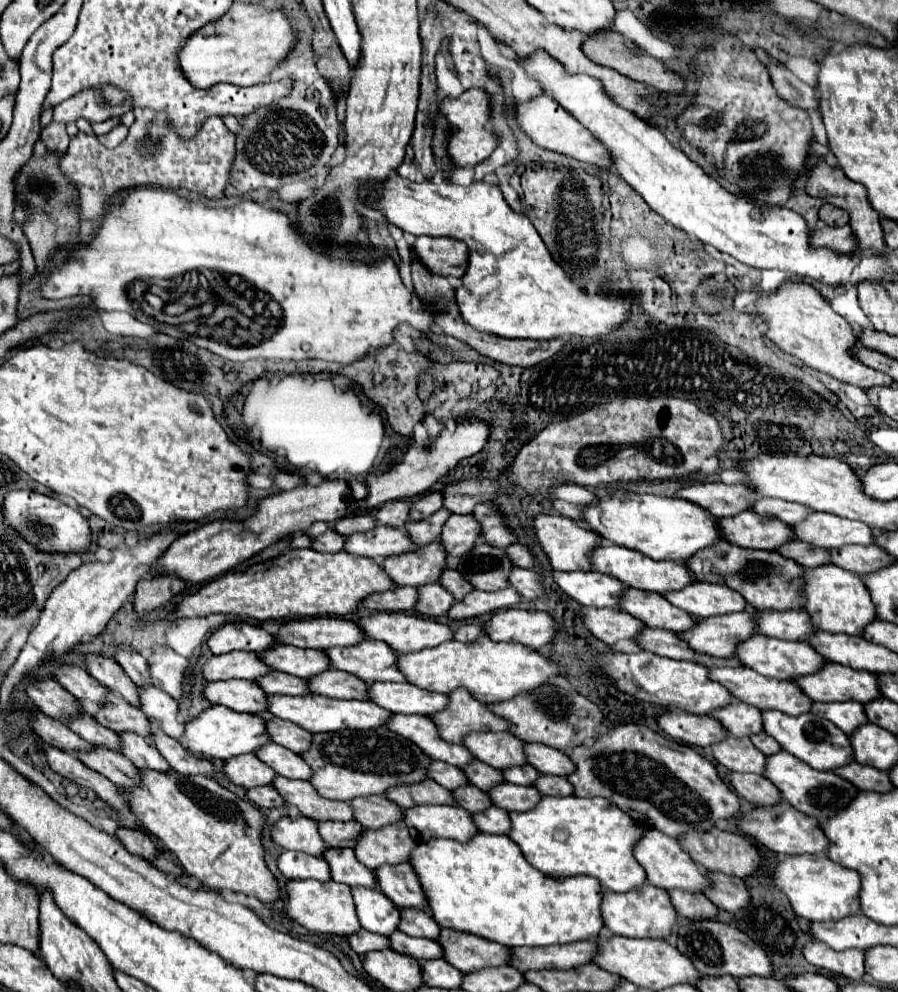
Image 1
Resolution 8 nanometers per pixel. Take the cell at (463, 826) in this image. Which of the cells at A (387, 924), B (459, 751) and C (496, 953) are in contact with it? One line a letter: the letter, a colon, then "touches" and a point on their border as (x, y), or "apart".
A: apart
B: apart
C: apart

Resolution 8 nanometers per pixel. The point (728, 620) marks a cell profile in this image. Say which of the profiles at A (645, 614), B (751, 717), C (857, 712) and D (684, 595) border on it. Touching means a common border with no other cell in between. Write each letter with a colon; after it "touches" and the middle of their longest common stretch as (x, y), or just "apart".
A: touches (689, 628)
B: apart
C: apart
D: touches (721, 614)

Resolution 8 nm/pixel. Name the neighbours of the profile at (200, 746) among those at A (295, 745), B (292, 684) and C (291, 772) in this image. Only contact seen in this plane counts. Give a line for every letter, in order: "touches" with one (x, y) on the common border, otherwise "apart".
A: touches (266, 731)
B: apart
C: touches (260, 747)

